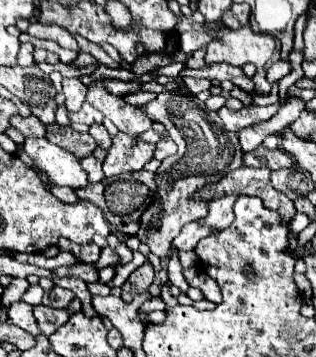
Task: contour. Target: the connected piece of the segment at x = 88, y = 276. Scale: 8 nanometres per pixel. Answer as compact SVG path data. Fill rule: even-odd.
M79 262L79 266L71 266L71 268L59 268L59 270L51 270L51 274L55 278L69 278L69 276L75 276L83 282L97 282L97 268L93 264L85 264L85 262Z

